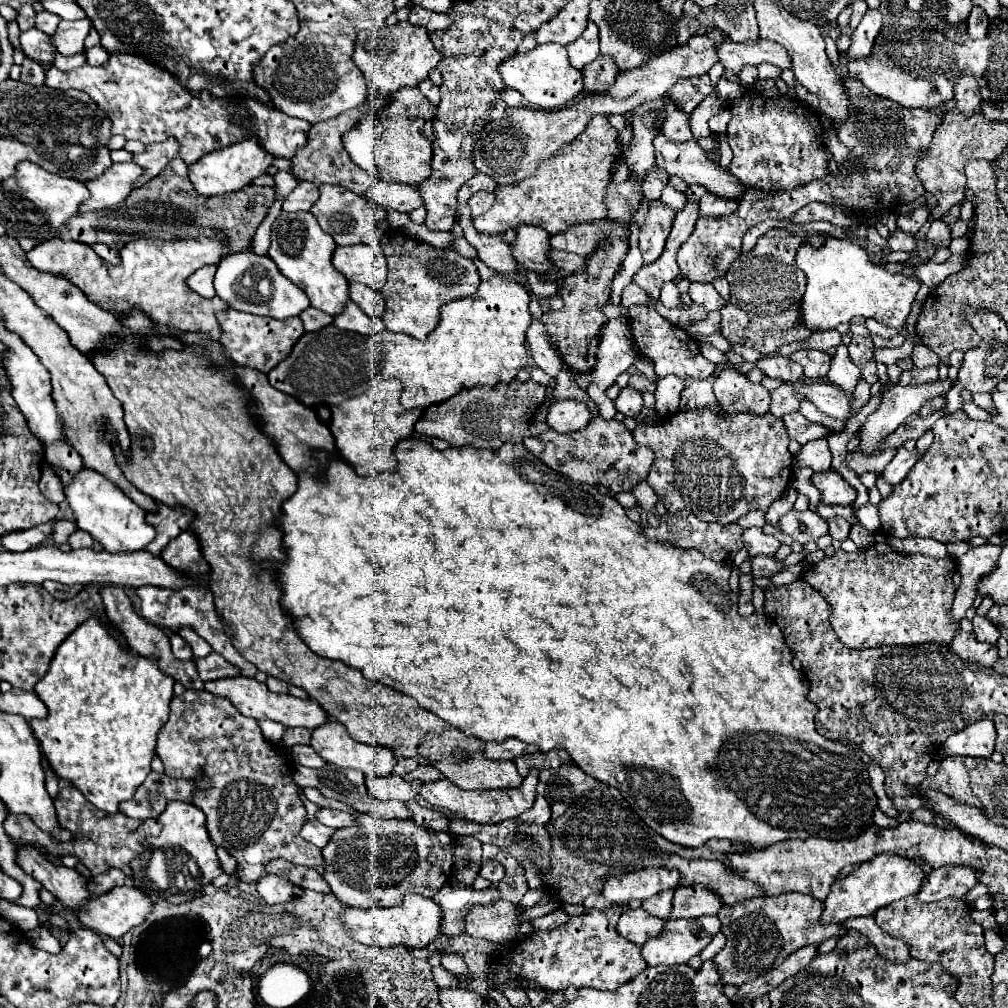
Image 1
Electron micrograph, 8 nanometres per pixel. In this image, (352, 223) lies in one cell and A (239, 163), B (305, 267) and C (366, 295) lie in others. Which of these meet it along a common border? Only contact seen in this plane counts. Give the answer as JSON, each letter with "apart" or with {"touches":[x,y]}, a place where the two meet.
{"A":"apart","B":{"touches":[322,228]},"C":"apart"}

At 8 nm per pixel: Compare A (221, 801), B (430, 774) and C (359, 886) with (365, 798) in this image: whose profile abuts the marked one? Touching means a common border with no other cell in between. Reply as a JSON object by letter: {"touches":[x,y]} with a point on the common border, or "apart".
{"A":{"touches":[291,777]},"B":"apart","C":{"touches":[352,808]}}

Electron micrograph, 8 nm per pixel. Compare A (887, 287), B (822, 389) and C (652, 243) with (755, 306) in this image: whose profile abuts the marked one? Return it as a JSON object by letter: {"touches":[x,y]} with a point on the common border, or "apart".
{"A":{"touches":[805,278]},"B":"apart","C":"apart"}

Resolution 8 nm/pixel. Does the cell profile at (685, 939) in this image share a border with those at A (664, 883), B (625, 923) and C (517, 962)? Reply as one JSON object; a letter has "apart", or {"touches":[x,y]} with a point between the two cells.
{"A":"apart","B":{"touches":[653,937]},"C":{"touches":[643,957]}}

